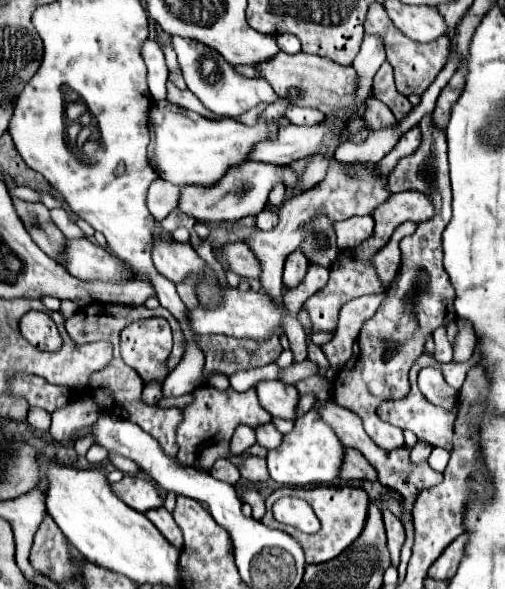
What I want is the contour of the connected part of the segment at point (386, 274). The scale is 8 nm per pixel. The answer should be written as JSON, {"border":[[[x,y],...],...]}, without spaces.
{"border":[[[405,222],[401,224],[391,240],[381,248],[377,250],[377,253],[372,257],[372,263],[379,276],[379,280],[383,282],[385,288],[391,288],[391,282],[397,278],[397,272],[401,268],[401,250],[399,250],[399,242],[403,236],[409,236],[417,230],[417,224],[415,222]]]}

